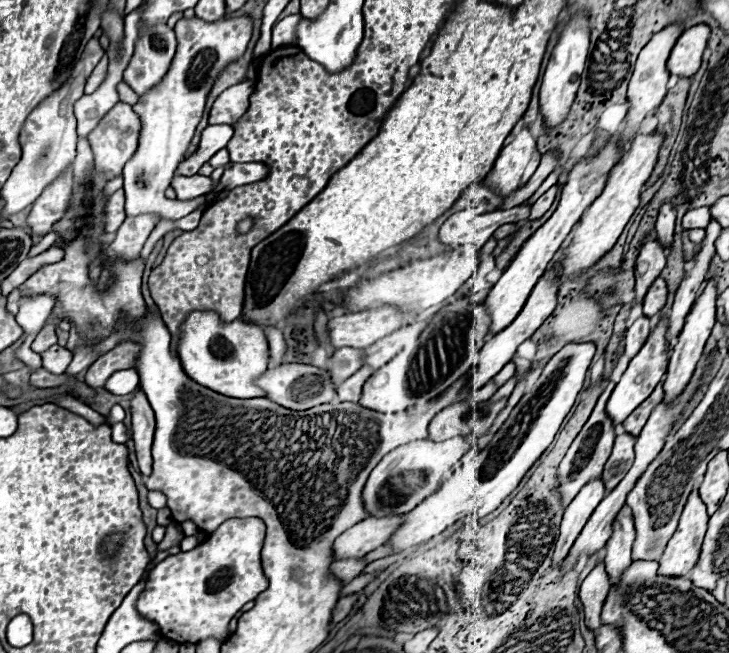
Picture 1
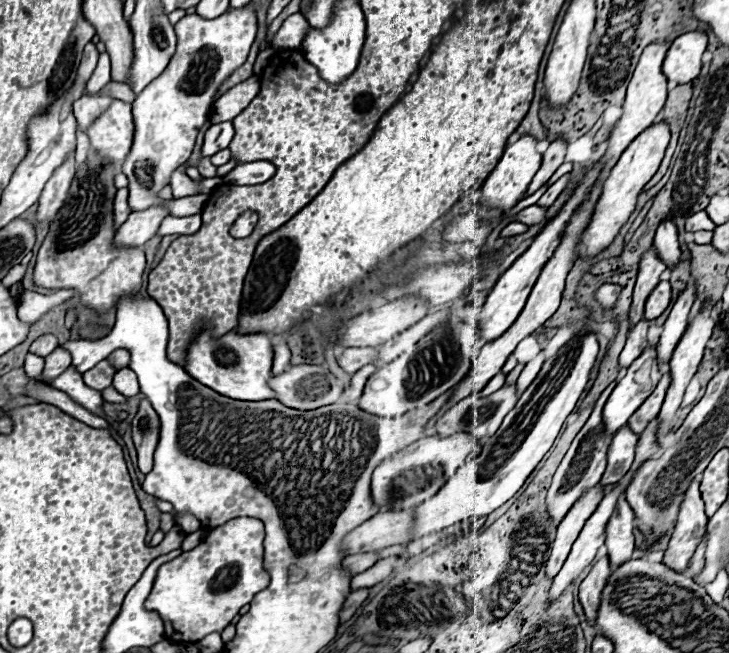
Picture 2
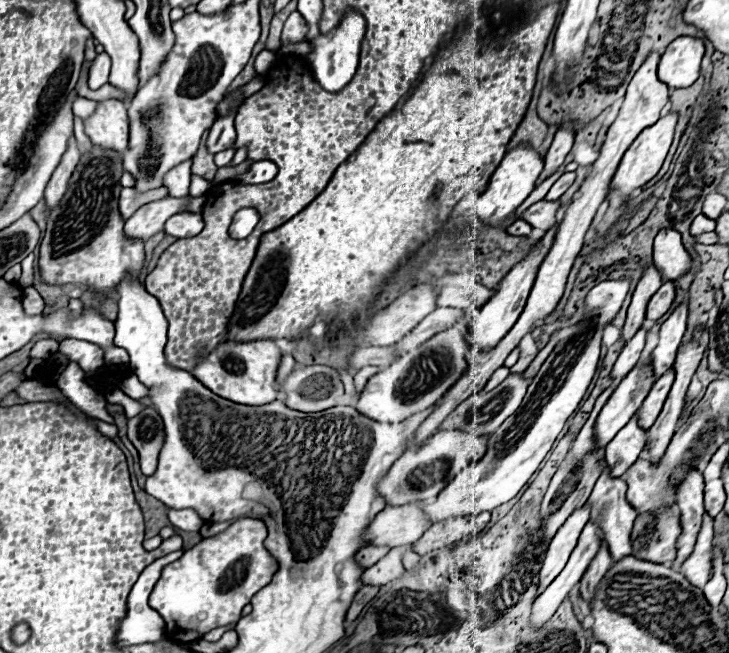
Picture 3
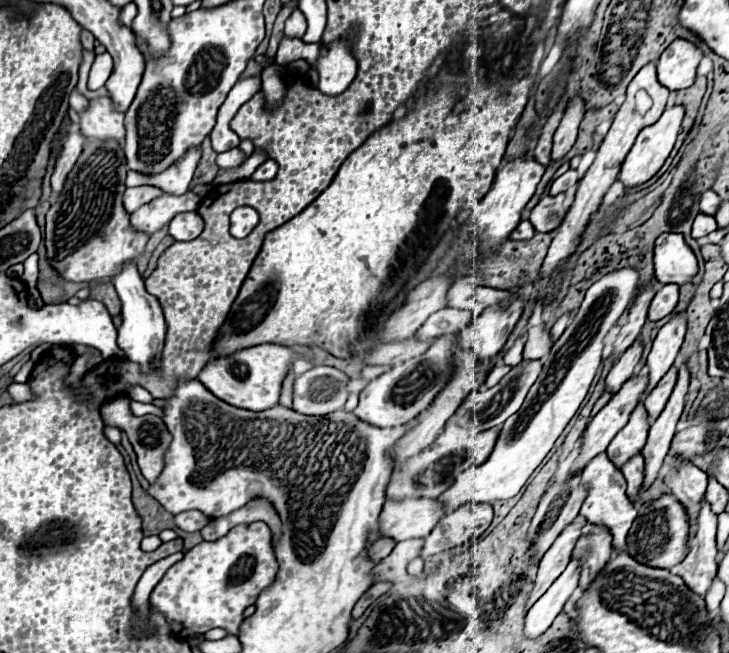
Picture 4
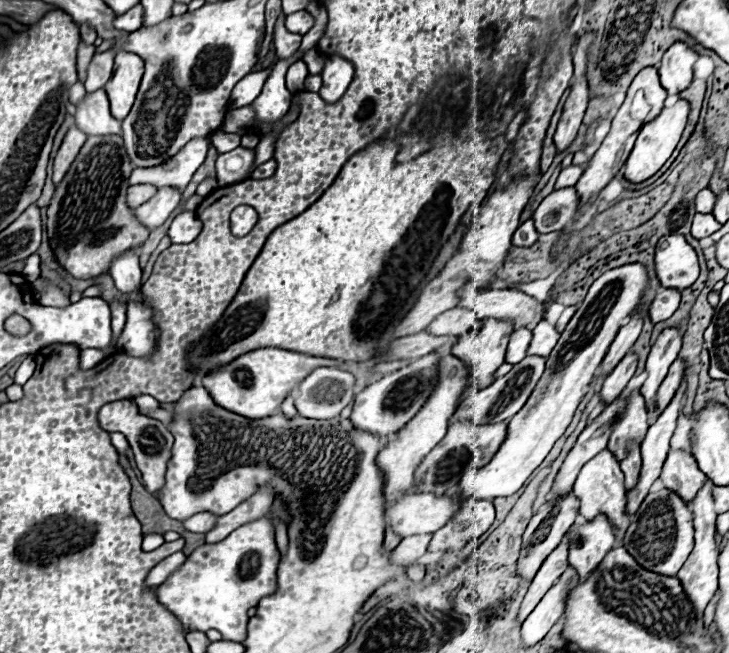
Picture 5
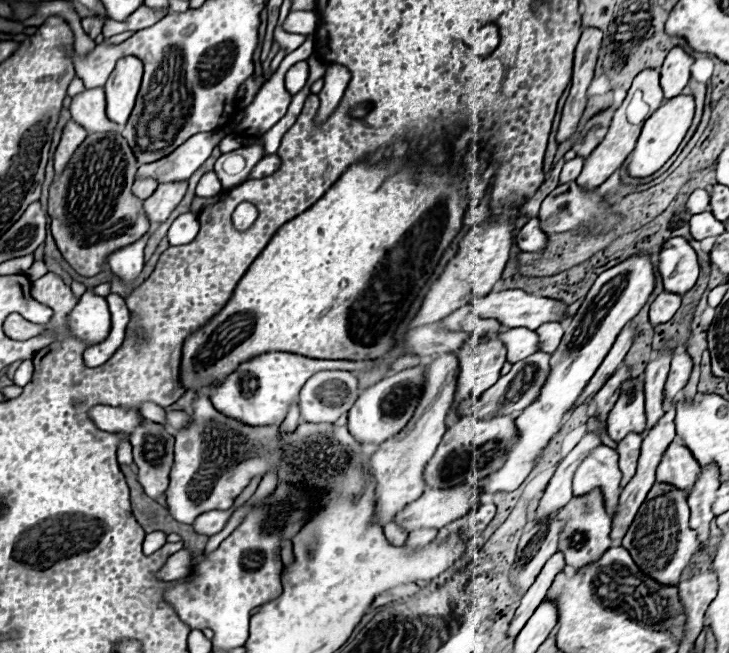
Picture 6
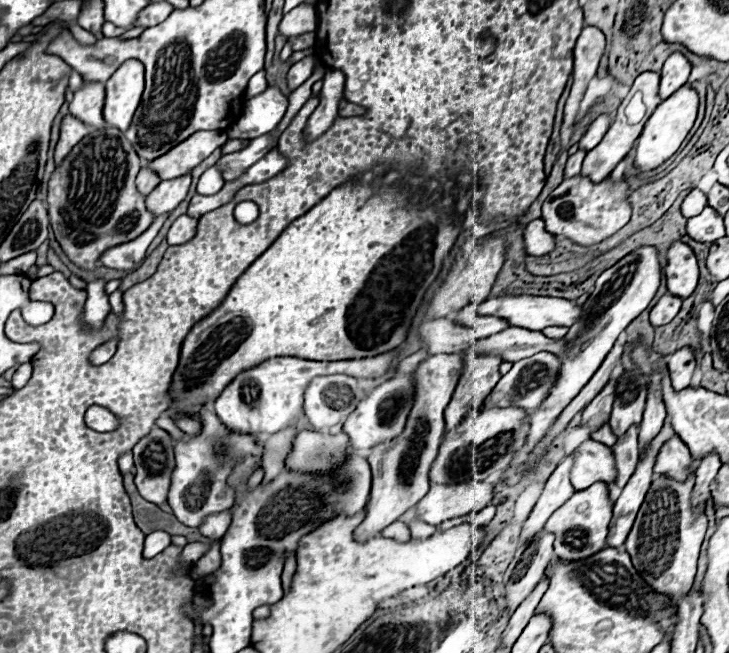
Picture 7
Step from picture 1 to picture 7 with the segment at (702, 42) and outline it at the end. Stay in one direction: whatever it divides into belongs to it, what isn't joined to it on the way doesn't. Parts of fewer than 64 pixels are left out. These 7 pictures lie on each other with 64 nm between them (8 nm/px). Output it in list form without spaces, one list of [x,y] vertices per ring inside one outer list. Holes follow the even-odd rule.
[[[674,52],[668,56],[668,60],[662,66],[662,80],[660,80],[660,98],[662,100],[672,96],[678,88],[684,86],[684,82],[688,82],[690,68],[692,66],[684,54]]]

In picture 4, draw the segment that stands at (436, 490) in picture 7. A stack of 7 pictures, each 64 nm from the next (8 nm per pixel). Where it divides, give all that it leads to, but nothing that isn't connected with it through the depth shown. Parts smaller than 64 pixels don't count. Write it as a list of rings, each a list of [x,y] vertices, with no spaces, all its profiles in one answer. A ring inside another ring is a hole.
[[[432,498],[388,500],[380,514],[380,538],[388,536],[402,542],[428,536],[444,516],[440,502]]]

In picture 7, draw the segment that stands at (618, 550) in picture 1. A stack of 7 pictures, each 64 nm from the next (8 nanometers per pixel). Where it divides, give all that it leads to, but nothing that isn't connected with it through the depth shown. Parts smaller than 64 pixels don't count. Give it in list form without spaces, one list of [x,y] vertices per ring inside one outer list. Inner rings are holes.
[[[584,440],[574,452],[574,466],[570,470],[570,480],[576,490],[584,490],[590,484],[602,480],[608,486],[614,484],[614,458],[612,450],[596,440]]]

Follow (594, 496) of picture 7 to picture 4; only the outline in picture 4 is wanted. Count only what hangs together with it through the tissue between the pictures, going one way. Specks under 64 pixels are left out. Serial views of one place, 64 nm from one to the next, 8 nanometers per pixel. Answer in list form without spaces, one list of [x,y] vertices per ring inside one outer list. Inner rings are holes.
[[[592,526],[588,534],[582,534],[576,542],[576,556],[582,560],[580,570],[580,588],[586,590],[588,584],[596,578],[600,568],[610,558],[612,552],[612,534],[604,526]]]

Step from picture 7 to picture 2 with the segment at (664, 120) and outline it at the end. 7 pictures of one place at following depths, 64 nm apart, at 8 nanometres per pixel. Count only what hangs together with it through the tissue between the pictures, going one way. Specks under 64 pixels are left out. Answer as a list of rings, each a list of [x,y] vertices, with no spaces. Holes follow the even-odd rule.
[[[658,122],[652,128],[646,128],[640,136],[636,136],[636,140],[632,140],[632,144],[624,150],[624,154],[620,156],[618,164],[612,168],[610,176],[604,182],[604,192],[594,208],[592,220],[586,226],[584,234],[582,234],[582,246],[580,246],[580,256],[592,258],[596,256],[600,250],[604,250],[614,236],[618,234],[618,230],[622,228],[622,224],[628,220],[628,216],[634,212],[636,206],[636,196],[642,192],[644,184],[658,172],[658,166],[664,158],[666,146],[670,142],[670,124],[668,122]]]

